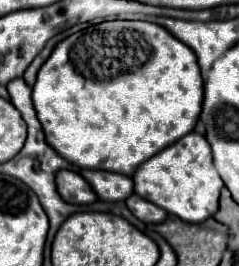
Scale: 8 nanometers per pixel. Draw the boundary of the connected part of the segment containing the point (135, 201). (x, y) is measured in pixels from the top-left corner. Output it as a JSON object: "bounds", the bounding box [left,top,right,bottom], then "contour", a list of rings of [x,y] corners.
{"bounds":[126,195,168,223],"contour":[[[130,195],[126,199],[126,205],[142,223],[162,223],[166,219],[166,215],[168,215],[162,207],[150,203],[150,201],[146,201],[146,199],[138,197],[138,195]]]}

